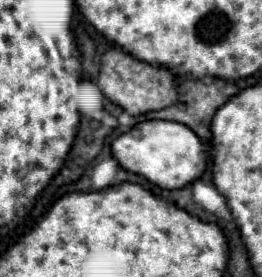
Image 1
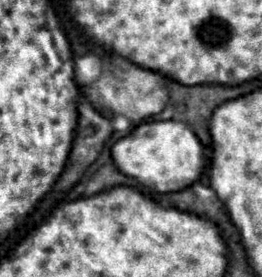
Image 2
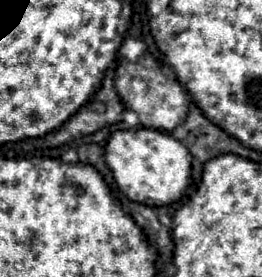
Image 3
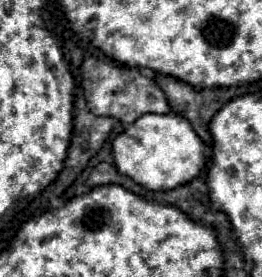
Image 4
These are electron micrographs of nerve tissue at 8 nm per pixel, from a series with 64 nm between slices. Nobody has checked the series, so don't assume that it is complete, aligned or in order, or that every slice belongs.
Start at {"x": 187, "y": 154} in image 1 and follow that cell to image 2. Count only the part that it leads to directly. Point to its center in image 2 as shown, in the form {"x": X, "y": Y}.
{"x": 166, "y": 156}

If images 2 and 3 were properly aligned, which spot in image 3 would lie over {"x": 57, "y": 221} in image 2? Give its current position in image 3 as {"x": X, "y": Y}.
{"x": 27, "y": 166}

